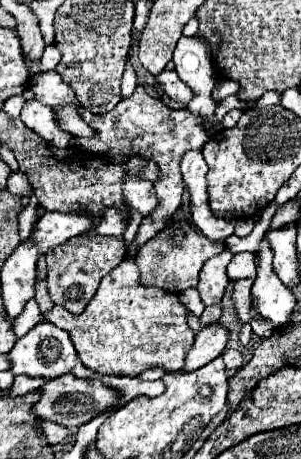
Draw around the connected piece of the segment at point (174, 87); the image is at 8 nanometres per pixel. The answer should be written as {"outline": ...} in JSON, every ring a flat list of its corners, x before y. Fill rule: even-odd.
{"outline":[[164,69,164,71,156,77,156,81,162,85,164,93,166,93,170,99,174,99,174,101,178,101,178,103,182,103,182,105,188,105,188,103,194,99,194,91,190,91,190,87,186,87,186,83,180,81,180,77,178,77,176,71]]}

